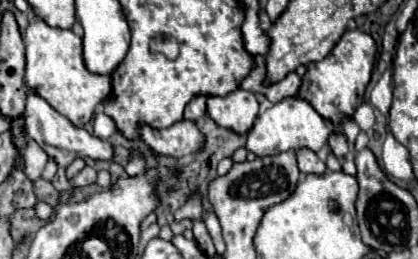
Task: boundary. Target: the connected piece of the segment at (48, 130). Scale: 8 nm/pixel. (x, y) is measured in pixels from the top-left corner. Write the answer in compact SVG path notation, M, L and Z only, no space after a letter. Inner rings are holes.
M28 91L28 103L26 103L26 131L28 137L32 135L32 139L48 153L48 157L52 157L58 165L56 177L54 177L54 187L58 191L62 191L62 185L68 185L66 179L66 169L68 165L78 159L78 157L92 157L92 159L112 159L112 145L108 141L102 141L94 135L90 135L86 129L74 127L66 117L62 117L56 109L52 109L40 95Z

